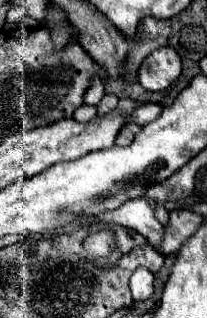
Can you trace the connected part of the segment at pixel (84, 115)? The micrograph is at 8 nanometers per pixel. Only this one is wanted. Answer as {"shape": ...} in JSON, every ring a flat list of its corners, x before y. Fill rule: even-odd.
{"shape":[[81,105,73,117,75,117,77,121,81,121,81,123,87,123,87,121,91,121,95,115,97,115,97,107,91,107,91,105]]}

